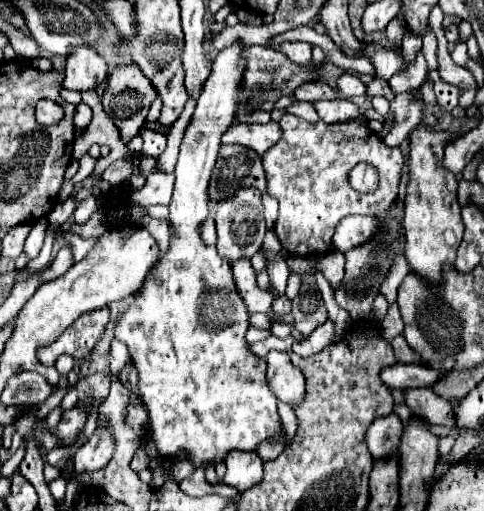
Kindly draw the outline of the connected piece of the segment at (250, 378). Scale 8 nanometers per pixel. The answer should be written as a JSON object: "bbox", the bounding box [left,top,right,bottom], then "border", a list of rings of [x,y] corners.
{"bbox":[114,44,280,466],"border":[[[232,44],[224,48],[214,64],[210,78],[204,82],[202,94],[196,104],[192,122],[184,134],[180,146],[180,156],[176,164],[176,184],[170,202],[170,248],[152,268],[152,274],[142,286],[142,292],[132,300],[130,308],[120,316],[114,328],[114,338],[128,346],[132,364],[138,370],[138,390],[142,404],[148,410],[148,430],[150,440],[156,444],[160,458],[178,458],[178,452],[186,452],[186,460],[194,466],[216,466],[226,460],[228,452],[244,450],[254,452],[264,440],[280,440],[280,416],[276,408],[276,398],[268,388],[266,360],[250,352],[246,342],[246,330],[250,326],[250,314],[244,300],[236,288],[232,276],[232,264],[218,256],[214,246],[206,246],[200,238],[200,226],[210,214],[208,208],[208,184],[218,158],[220,138],[224,130],[232,124],[238,102],[240,102],[240,82],[244,72],[242,58],[244,44]]]}

